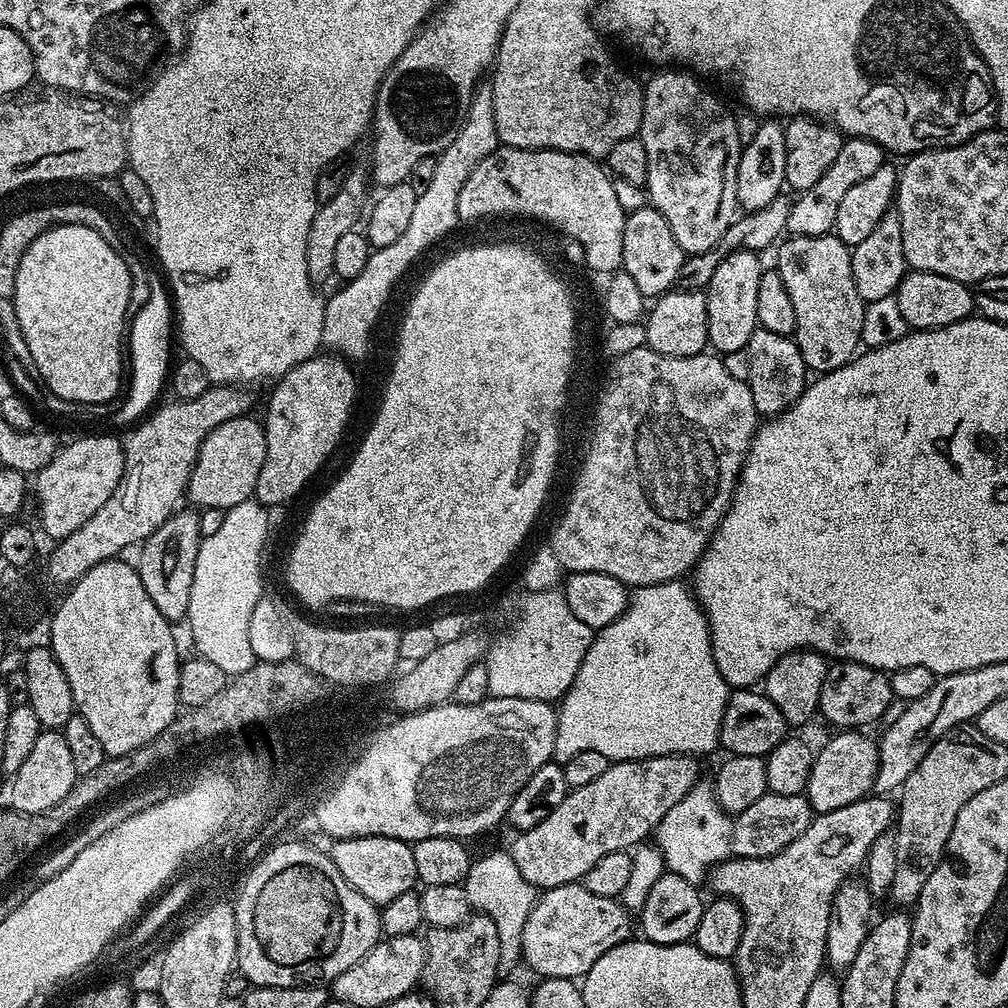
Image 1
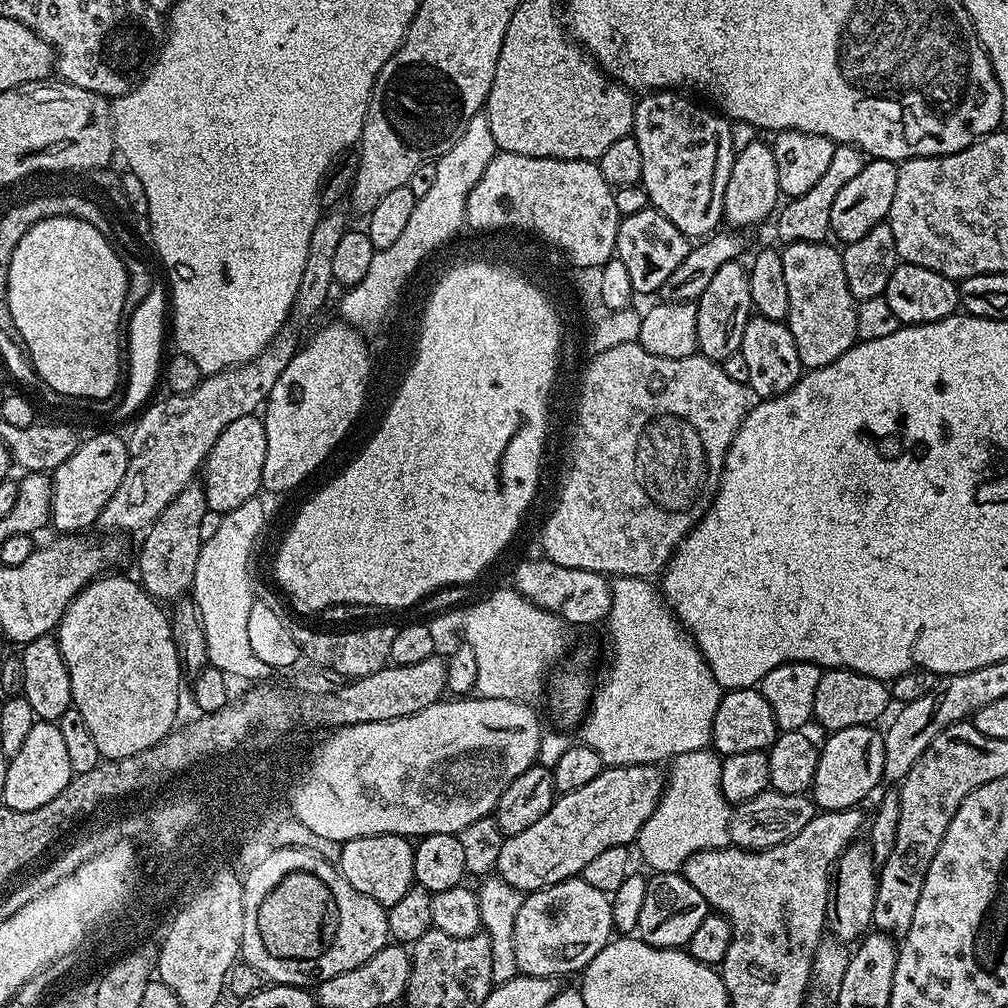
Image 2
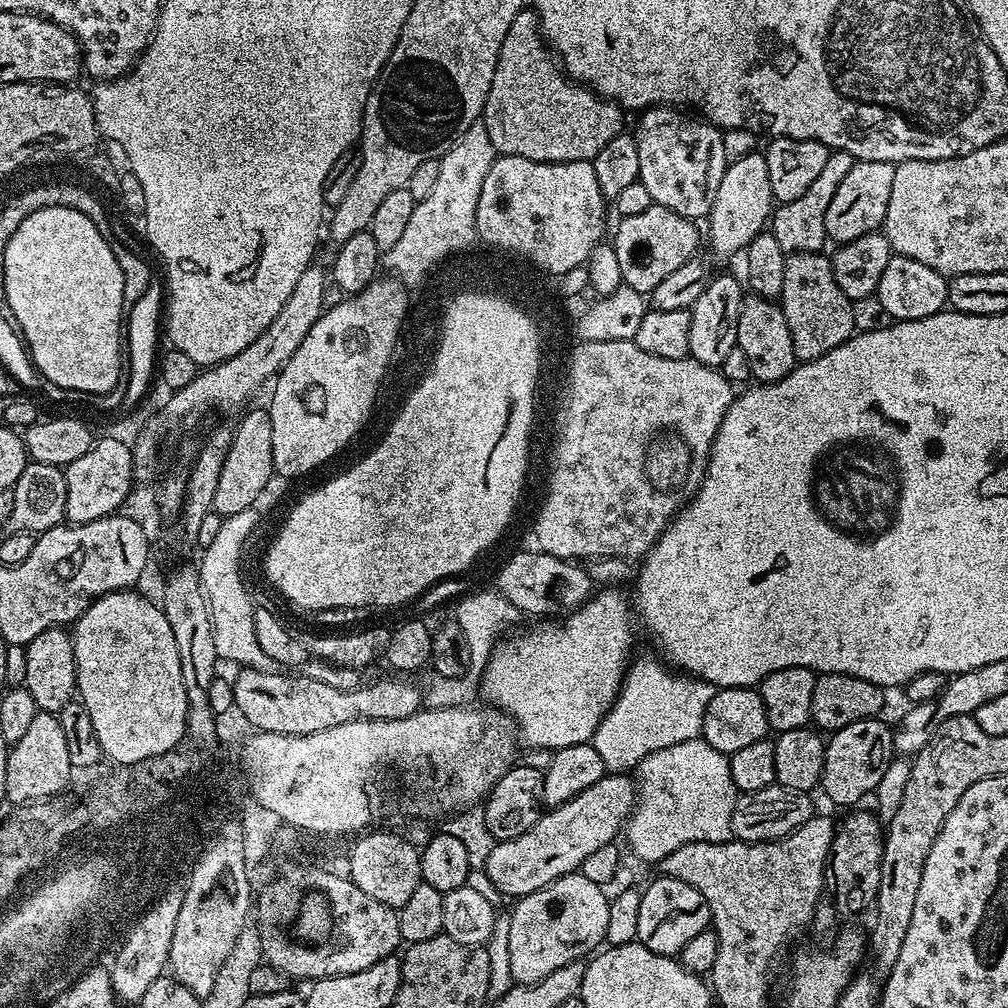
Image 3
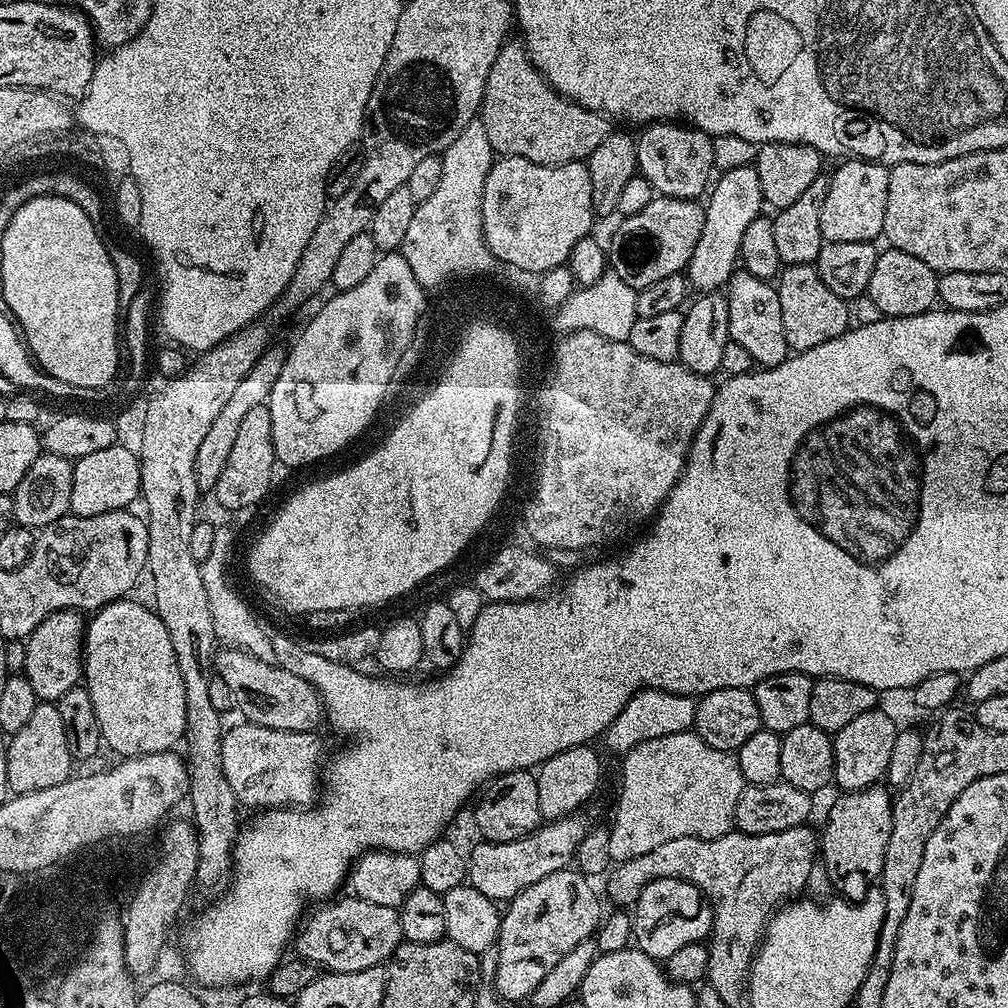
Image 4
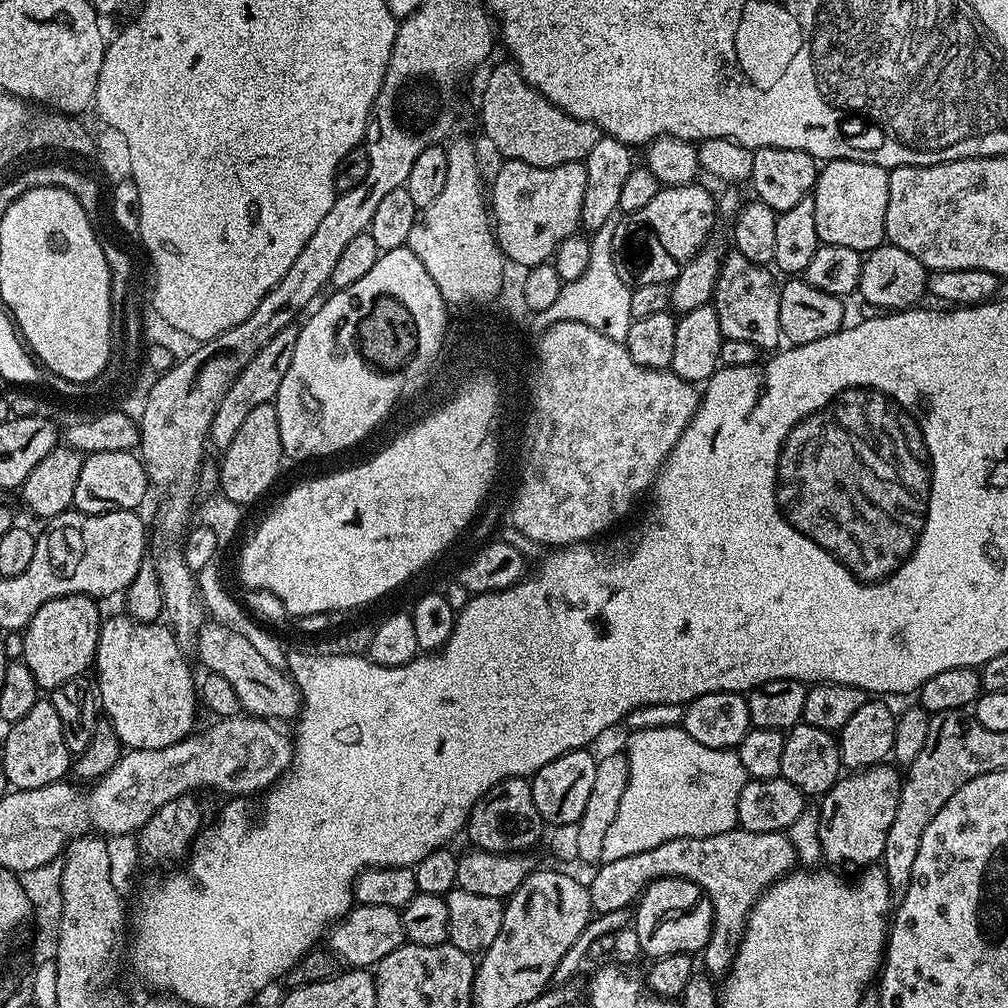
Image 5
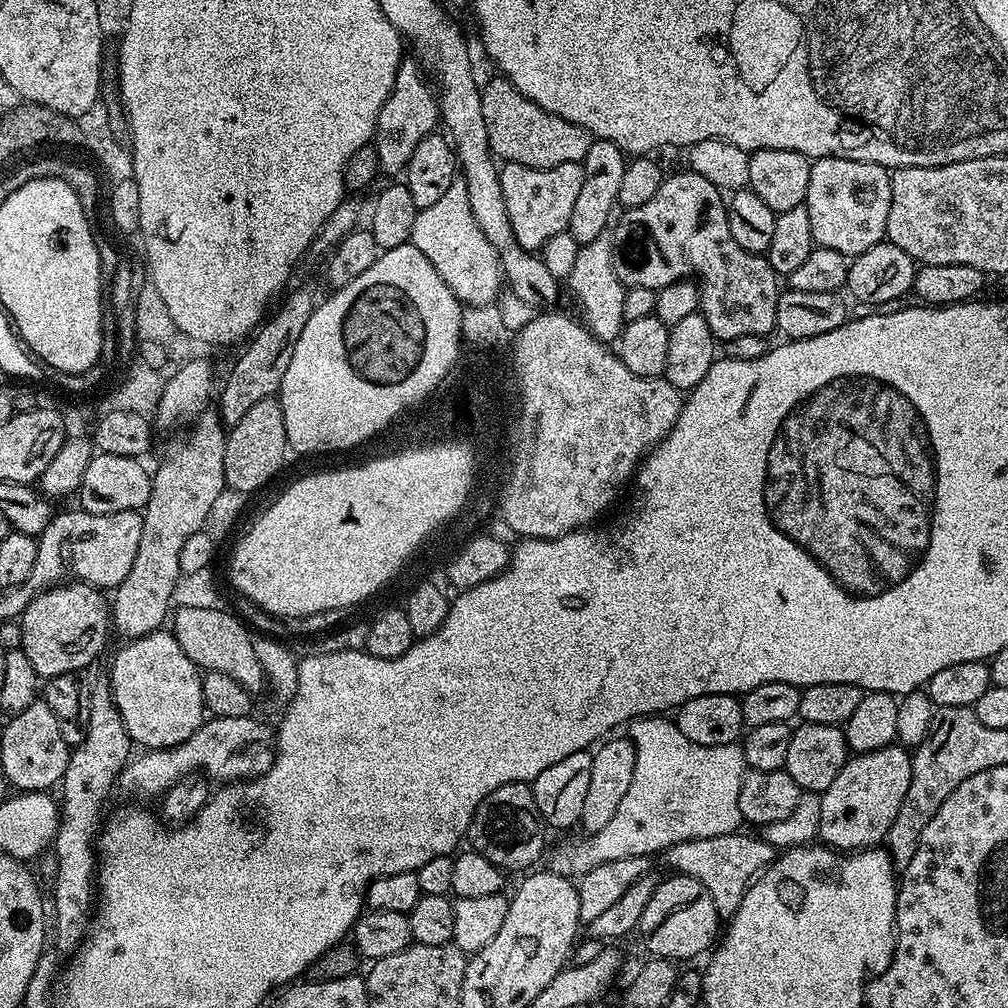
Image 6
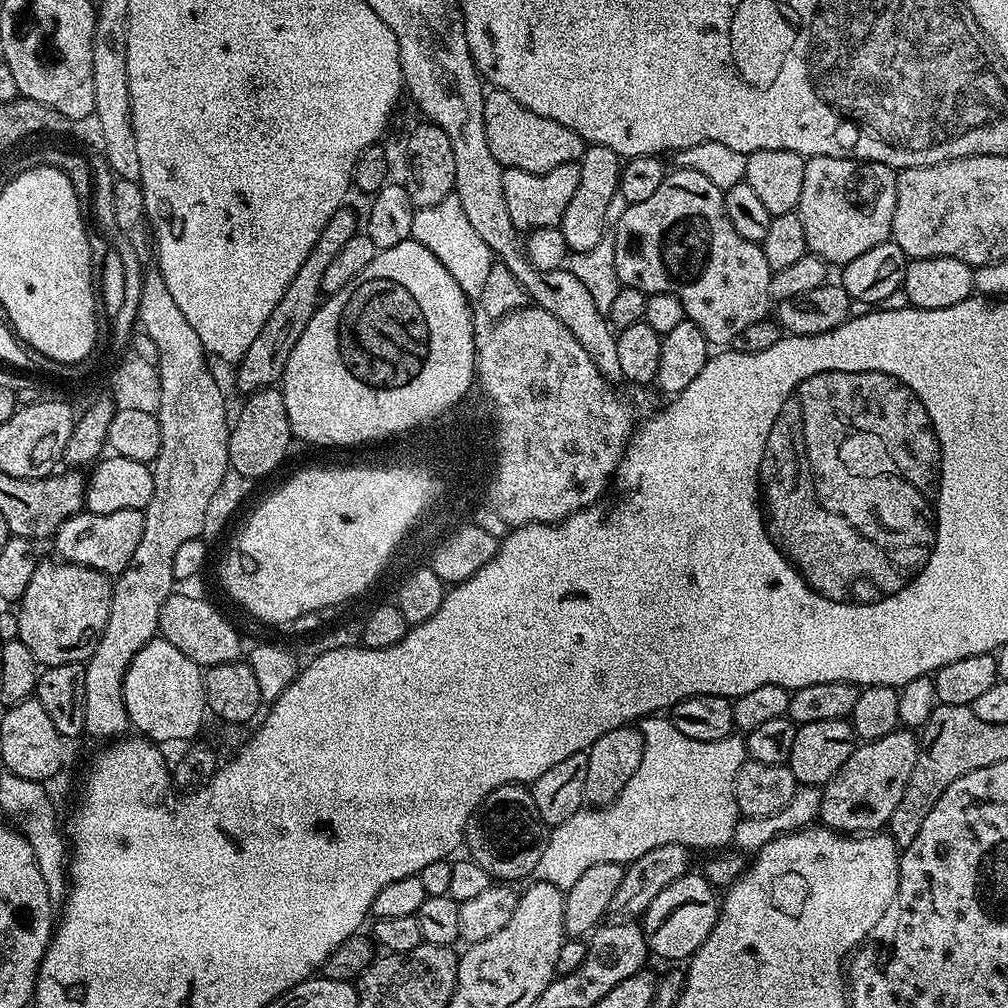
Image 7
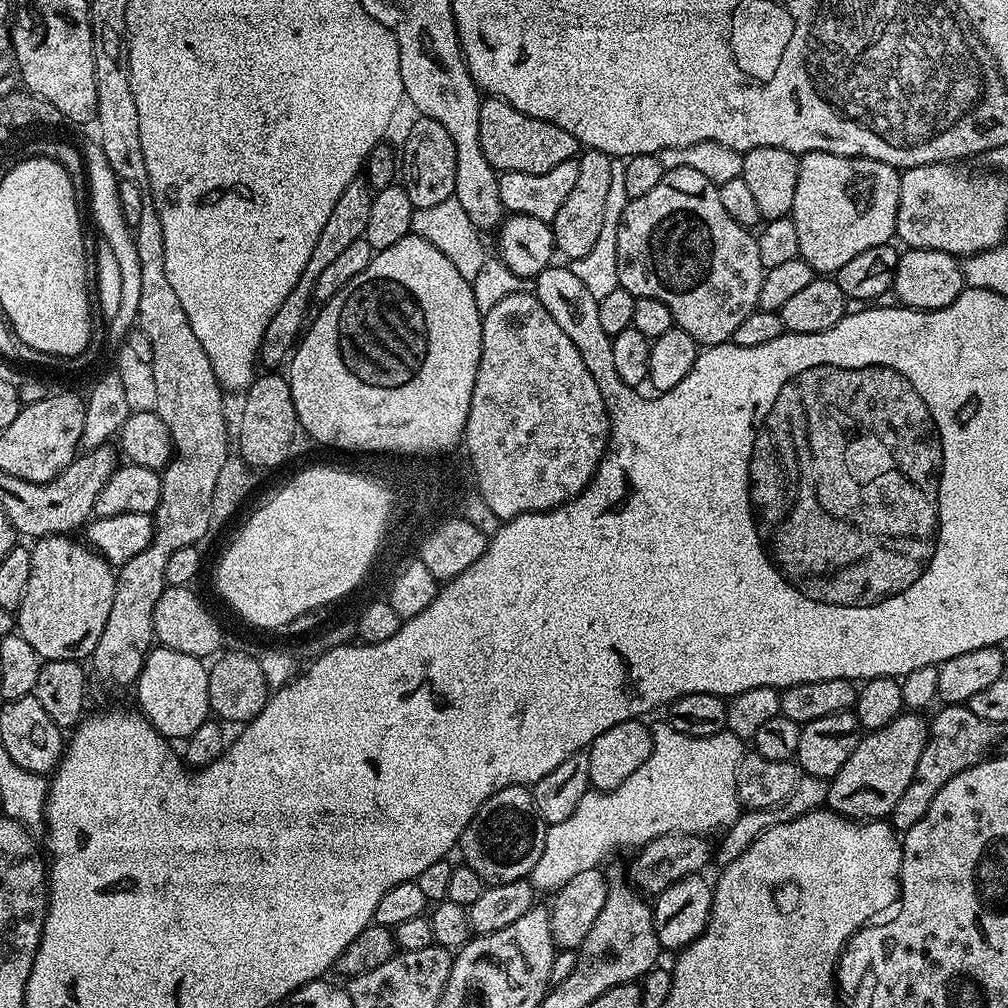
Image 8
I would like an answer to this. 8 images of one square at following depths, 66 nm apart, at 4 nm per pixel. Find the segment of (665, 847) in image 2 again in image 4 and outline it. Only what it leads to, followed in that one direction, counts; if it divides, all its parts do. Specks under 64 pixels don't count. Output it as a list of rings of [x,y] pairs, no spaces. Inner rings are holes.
[[[689,730],[666,734],[666,738],[650,738],[650,742],[642,742],[623,753],[622,760],[624,773],[620,776],[620,801],[616,804],[616,817],[608,828],[608,849],[613,861],[623,862],[638,854],[650,854],[650,850],[662,846],[662,842],[670,842],[670,838],[693,836],[713,840],[733,831],[738,798],[746,787],[733,753],[706,746],[695,731]]]

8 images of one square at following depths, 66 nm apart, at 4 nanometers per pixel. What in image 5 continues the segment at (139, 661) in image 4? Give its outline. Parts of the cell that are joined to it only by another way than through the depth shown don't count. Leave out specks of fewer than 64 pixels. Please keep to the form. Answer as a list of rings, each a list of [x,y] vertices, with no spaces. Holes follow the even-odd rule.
[[[127,614],[112,616],[103,621],[98,634],[98,646],[94,661],[94,683],[99,707],[112,725],[114,734],[125,749],[141,748],[158,750],[162,746],[174,746],[185,740],[197,727],[196,704],[198,708],[198,680],[192,677],[189,657],[178,646],[171,627],[164,622],[147,624],[134,620]]]

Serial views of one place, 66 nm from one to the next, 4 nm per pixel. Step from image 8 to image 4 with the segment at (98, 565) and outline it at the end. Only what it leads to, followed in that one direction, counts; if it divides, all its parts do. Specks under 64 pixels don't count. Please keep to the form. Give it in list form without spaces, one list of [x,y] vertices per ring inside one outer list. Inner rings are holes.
[[[79,611],[52,612],[26,638],[26,666],[22,675],[30,682],[37,701],[58,701],[66,690],[81,683],[85,627],[85,617]]]

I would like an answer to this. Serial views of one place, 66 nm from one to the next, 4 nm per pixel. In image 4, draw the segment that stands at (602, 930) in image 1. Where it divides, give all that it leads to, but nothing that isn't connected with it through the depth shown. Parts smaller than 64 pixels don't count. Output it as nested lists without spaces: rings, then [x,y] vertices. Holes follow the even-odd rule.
[[[565,870],[563,872],[555,872],[554,874],[546,874],[546,878],[542,878],[542,882],[534,882],[534,886],[526,886],[526,890],[522,890],[522,894],[518,894],[514,899],[507,901],[500,917],[500,936],[496,939],[494,945],[496,954],[496,979],[494,983],[496,985],[496,995],[500,997],[501,1001],[527,1001],[531,997],[533,990],[538,986],[538,982],[542,982],[542,978],[546,978],[546,974],[550,974],[550,970],[554,970],[554,966],[558,966],[560,959],[566,958],[566,954],[570,954],[570,950],[574,950],[574,946],[578,946],[582,942],[592,940],[595,937],[596,930],[600,927],[602,911],[600,912],[600,900],[596,897],[592,884],[593,881],[579,871]]]

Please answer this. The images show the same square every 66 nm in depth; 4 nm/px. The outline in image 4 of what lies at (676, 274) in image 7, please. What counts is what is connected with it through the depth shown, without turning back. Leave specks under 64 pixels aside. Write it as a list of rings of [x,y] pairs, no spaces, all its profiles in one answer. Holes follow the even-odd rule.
[[[657,195],[646,206],[646,210],[639,214],[623,217],[619,221],[616,233],[612,236],[612,248],[607,249],[608,263],[611,271],[616,273],[618,278],[626,282],[627,286],[637,290],[650,286],[650,282],[658,282],[666,278],[666,274],[684,272],[687,269],[690,258],[694,254],[694,246],[698,246],[698,238],[702,234],[704,225],[704,209],[696,200],[679,200],[669,196]],[[737,270],[733,272],[726,288],[728,301],[728,335],[738,346],[746,346],[750,358],[761,369],[773,368],[787,360],[790,349],[786,342],[786,334],[782,330],[782,306],[778,302],[775,287],[762,278],[754,278],[754,274]]]

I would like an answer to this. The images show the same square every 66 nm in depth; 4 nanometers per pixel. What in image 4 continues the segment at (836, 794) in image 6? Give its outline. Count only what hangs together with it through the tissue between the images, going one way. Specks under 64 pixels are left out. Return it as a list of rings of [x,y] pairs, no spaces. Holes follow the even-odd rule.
[[[873,786],[837,797],[828,812],[824,833],[821,831],[818,836],[818,856],[828,875],[829,885],[835,891],[837,888],[843,899],[859,902],[880,879],[886,858],[886,842],[890,842],[894,796],[887,787]]]

